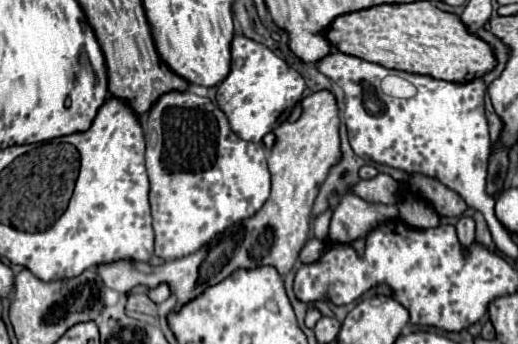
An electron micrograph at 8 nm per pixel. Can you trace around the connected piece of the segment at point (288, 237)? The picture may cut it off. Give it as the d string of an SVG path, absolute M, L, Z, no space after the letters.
M329 89L315 91L301 101L301 107L303 113L295 123L285 121L273 131L277 141L267 159L271 173L271 195L253 217L247 217L245 221L229 227L225 233L219 233L197 253L177 261L167 261L159 267L143 261L113 261L113 265L97 265L97 273L101 275L103 283L121 293L128 293L139 283L150 289L159 283L167 283L177 295L175 309L181 309L187 301L203 293L205 287L217 285L237 269L273 265L281 275L287 275L307 241L311 209L319 187L329 175L329 169L341 159L341 119L335 95Z

